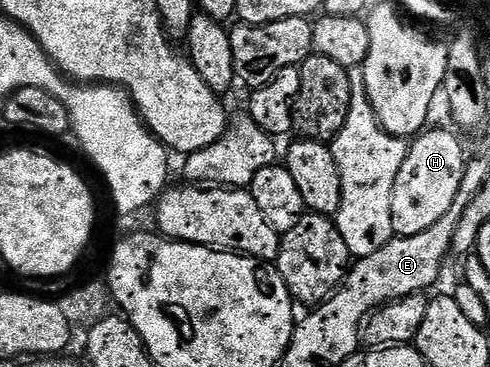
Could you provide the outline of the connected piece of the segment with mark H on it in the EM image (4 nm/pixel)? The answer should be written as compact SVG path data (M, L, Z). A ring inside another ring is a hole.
M425 129L409 145L406 160L402 160L402 169L398 171L398 180L394 180L394 200L390 200L390 212L394 220L392 233L401 238L418 236L418 232L426 232L426 228L438 224L438 220L450 212L450 204L454 204L454 196L458 196L458 188L464 179L466 157L463 144L448 130L432 129Z

